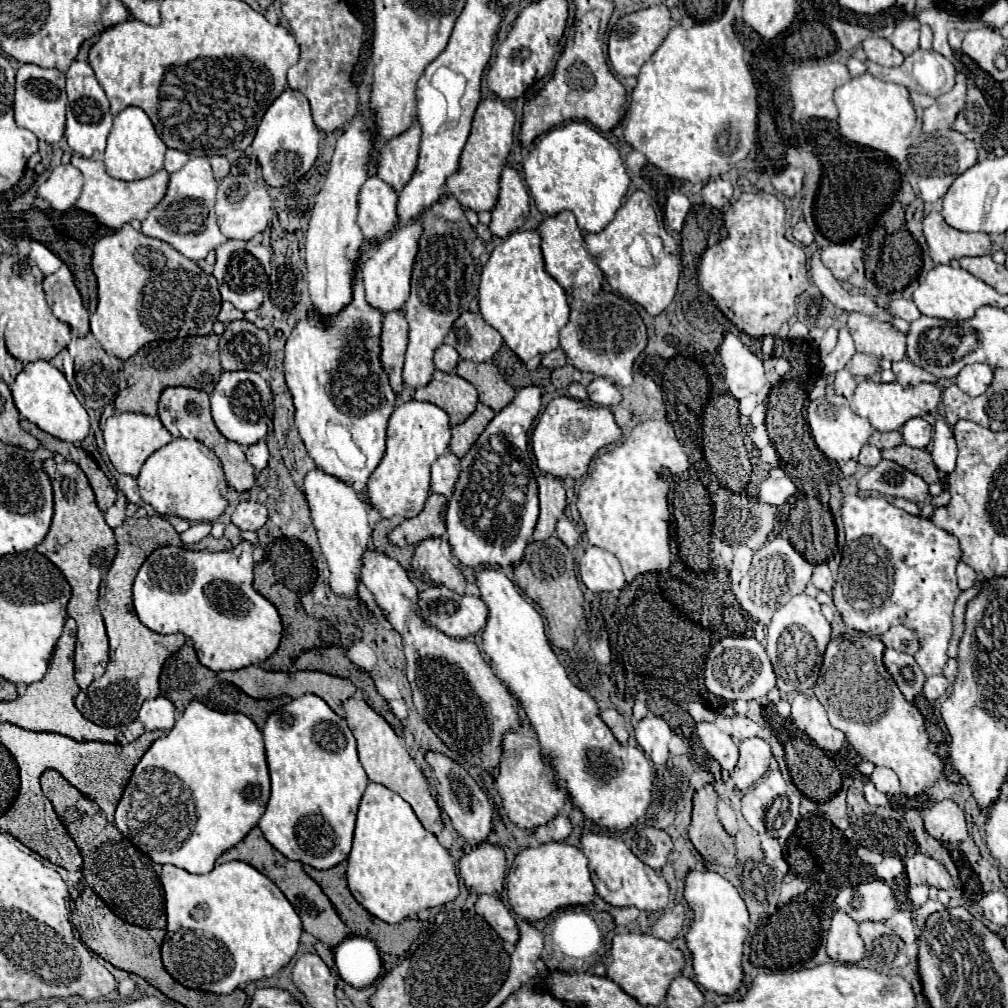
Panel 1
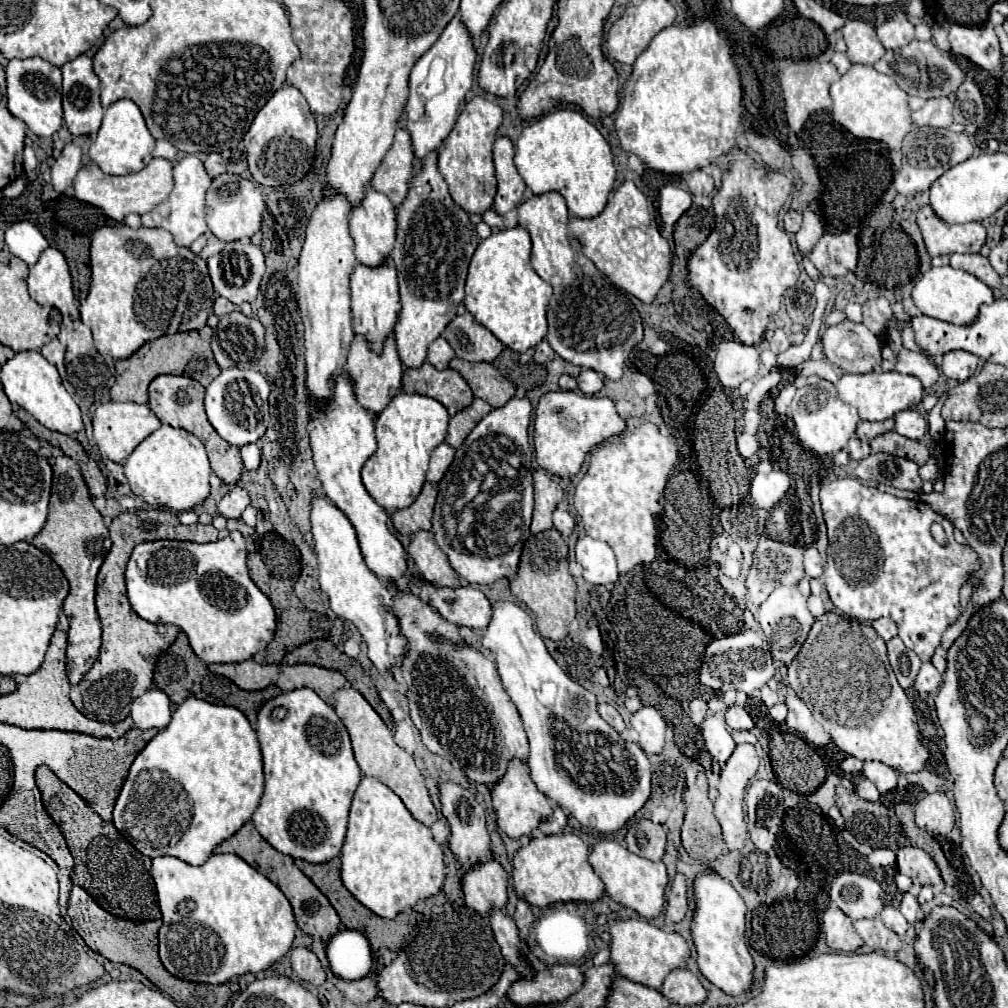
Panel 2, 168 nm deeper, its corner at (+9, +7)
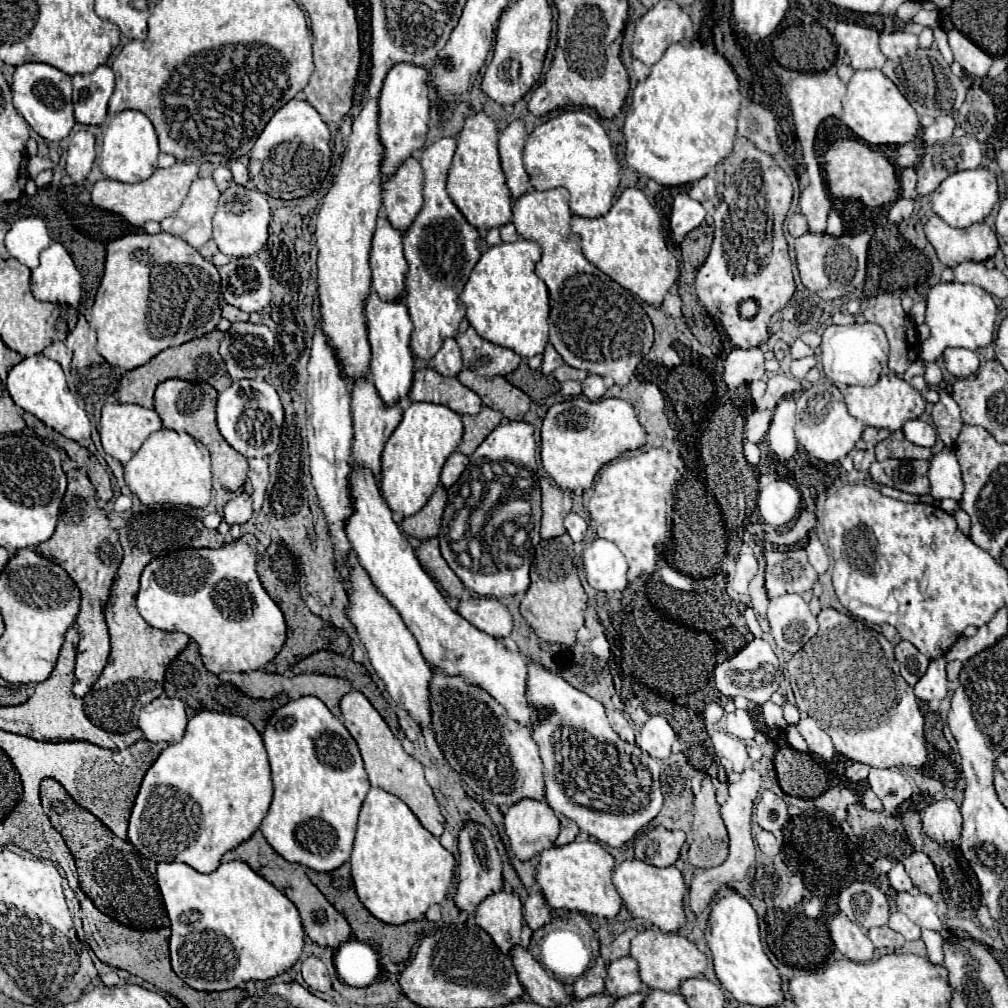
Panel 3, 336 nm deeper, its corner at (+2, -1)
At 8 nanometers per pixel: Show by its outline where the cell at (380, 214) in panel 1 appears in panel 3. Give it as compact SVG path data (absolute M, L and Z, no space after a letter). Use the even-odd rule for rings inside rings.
M380 215L376 223L370 267L372 289L382 301L398 301L404 297L404 277L408 273L408 263L402 253L402 235L390 225L384 215Z

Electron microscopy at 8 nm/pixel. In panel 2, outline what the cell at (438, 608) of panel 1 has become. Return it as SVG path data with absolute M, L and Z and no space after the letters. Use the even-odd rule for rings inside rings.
M437 587L429 595L429 605L435 607L441 617L459 627L485 629L491 619L489 599L475 587Z

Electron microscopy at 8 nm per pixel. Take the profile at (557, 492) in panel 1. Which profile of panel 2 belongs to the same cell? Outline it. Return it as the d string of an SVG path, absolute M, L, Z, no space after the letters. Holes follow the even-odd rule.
M539 468L532 472L534 486L534 509L530 531L533 535L539 531L547 531L553 527L551 515L557 503L563 499L563 489L559 481L549 475L545 469Z

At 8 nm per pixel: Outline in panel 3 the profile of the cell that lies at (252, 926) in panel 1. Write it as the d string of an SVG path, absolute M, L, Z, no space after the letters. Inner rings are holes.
M230 861L230 863L222 863L216 871L204 875L198 873L196 869L192 869L186 863L158 863L158 873L156 873L156 881L172 923L172 937L170 937L170 957L172 957L172 969L174 973L190 987L198 989L198 991L226 991L226 989L234 989L238 983L242 981L250 981L250 979L272 979L276 975L282 975L286 969L290 969L302 955L302 947L304 947L304 929L300 923L300 915L298 909L294 907L294 903L280 893L272 883L266 883L266 879L262 879L258 873L254 873L246 863L242 861Z

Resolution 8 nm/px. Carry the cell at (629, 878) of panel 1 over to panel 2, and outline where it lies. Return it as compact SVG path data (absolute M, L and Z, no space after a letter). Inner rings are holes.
M603 839L603 841L595 843L591 847L587 859L589 859L593 871L601 877L601 881L605 885L605 893L613 901L637 911L645 919L653 919L653 917L661 915L663 901L665 901L665 885L667 885L667 871L665 871L663 863L653 863L649 859L643 859L643 857L631 853L629 849L621 847L613 839Z

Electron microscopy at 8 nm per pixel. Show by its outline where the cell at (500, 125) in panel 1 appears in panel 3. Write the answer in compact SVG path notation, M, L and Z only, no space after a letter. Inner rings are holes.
M478 113L466 119L464 129L458 135L458 147L448 173L448 195L466 221L476 229L492 229L510 223L512 219L512 197L506 185L504 171L498 157L498 127L486 115Z

